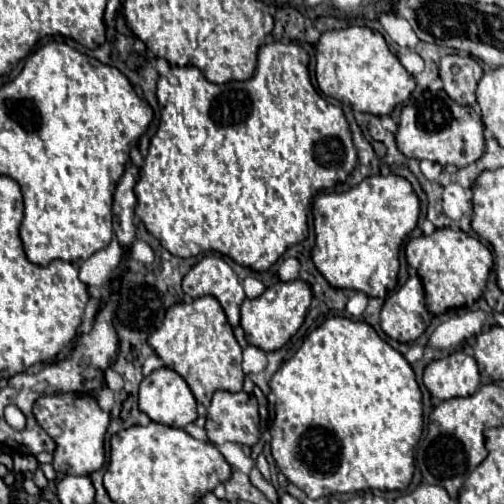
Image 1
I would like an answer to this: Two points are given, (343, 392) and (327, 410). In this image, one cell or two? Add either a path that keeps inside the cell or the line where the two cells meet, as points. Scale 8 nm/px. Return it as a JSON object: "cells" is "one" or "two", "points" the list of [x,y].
{"cells":"one","points":[[337,401]]}

